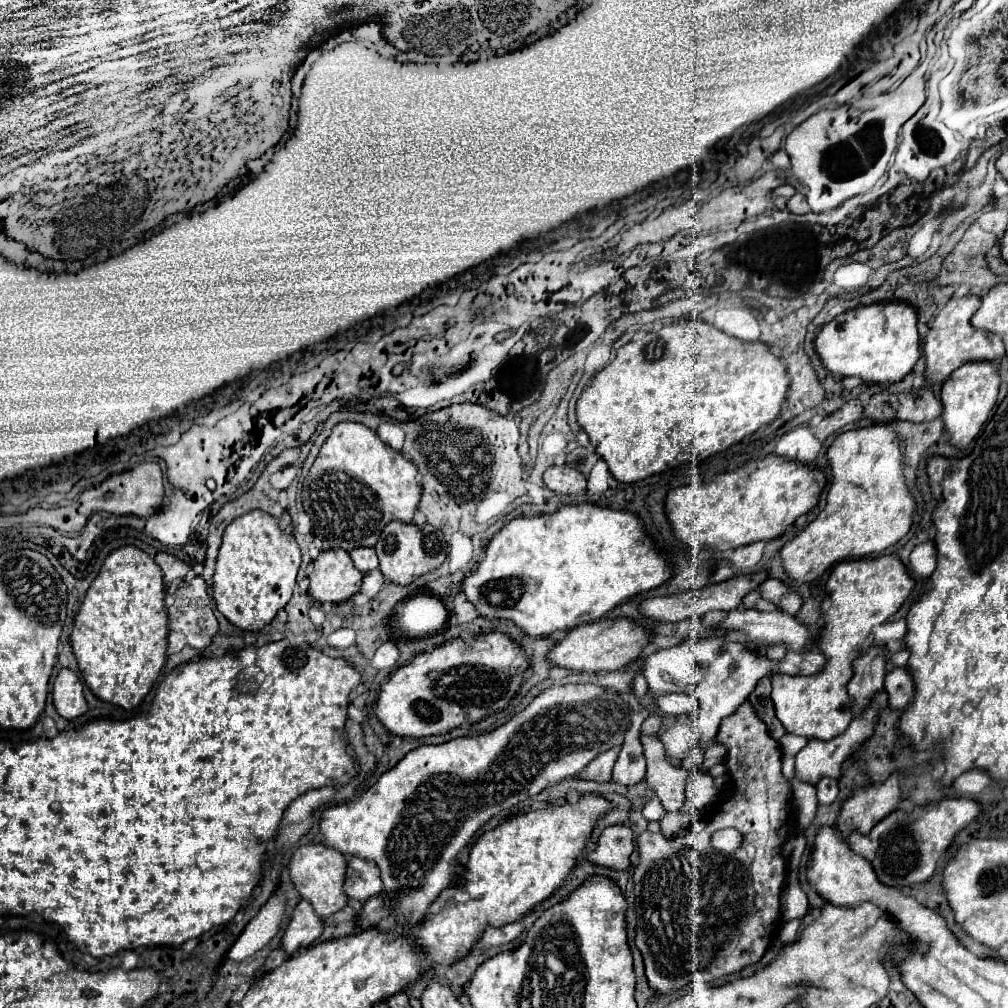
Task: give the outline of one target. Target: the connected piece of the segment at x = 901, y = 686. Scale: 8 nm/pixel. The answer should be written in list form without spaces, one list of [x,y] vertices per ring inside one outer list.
[[[893,668],[885,676],[885,690],[889,694],[889,708],[903,710],[911,700],[915,692],[915,684],[911,678],[911,672],[907,668]]]

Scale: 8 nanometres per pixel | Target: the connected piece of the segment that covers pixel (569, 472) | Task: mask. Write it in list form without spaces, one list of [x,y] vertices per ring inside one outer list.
[[[551,466],[543,474],[543,482],[557,494],[581,494],[585,492],[585,476],[571,466]]]

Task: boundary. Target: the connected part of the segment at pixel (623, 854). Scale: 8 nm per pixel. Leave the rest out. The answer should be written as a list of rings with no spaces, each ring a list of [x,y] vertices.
[[[611,826],[605,828],[597,850],[589,852],[589,860],[593,864],[609,866],[615,870],[625,870],[629,866],[629,856],[635,846],[635,834],[627,826]]]

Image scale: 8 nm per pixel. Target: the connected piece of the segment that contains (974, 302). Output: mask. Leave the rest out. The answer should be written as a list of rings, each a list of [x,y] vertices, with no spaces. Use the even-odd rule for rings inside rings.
[[[963,296],[963,298],[951,298],[945,308],[935,316],[931,322],[931,328],[927,336],[923,338],[923,354],[925,354],[925,380],[927,386],[935,386],[945,382],[951,372],[955,372],[961,364],[967,362],[997,362],[1005,356],[1003,342],[999,336],[975,330],[971,326],[971,316],[979,308],[977,296]]]

